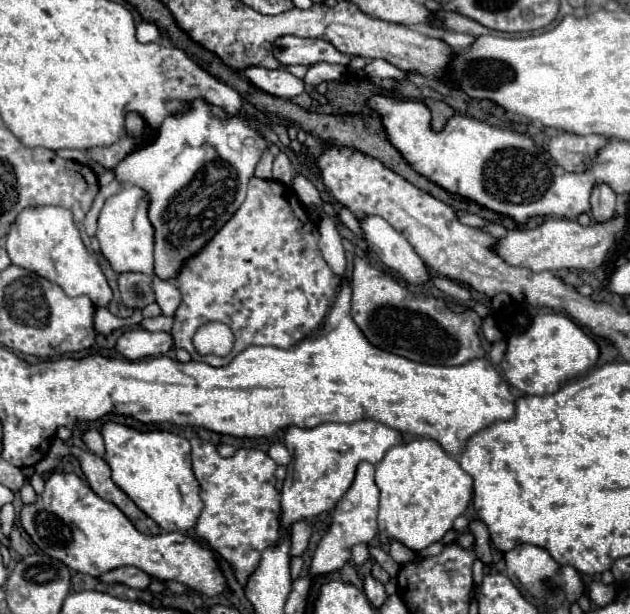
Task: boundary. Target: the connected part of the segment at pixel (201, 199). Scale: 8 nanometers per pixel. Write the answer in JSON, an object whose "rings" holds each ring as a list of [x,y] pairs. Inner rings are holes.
{"rings":[[[193,99],[187,103],[185,111],[169,115],[153,143],[141,151],[127,155],[115,169],[115,177],[121,183],[139,185],[149,193],[149,219],[155,227],[155,271],[161,279],[175,279],[181,263],[201,251],[201,247],[233,217],[241,207],[247,191],[247,183],[255,173],[263,151],[267,149],[265,137],[257,129],[257,119],[253,115],[229,115],[217,105],[207,105],[203,99]]]}

